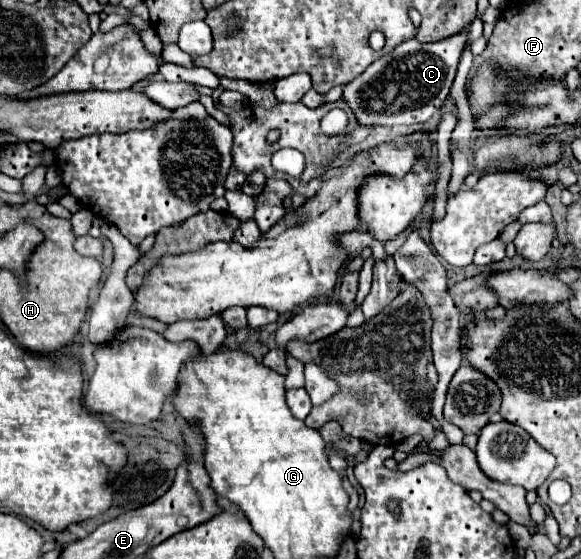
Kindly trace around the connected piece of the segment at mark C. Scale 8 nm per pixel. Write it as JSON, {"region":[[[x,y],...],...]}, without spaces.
{"region":[[[469,27],[437,43],[405,41],[397,45],[393,53],[387,53],[371,63],[359,77],[353,79],[353,83],[347,83],[343,89],[343,99],[353,109],[357,123],[363,127],[397,127],[425,123],[447,101],[467,39]]]}

